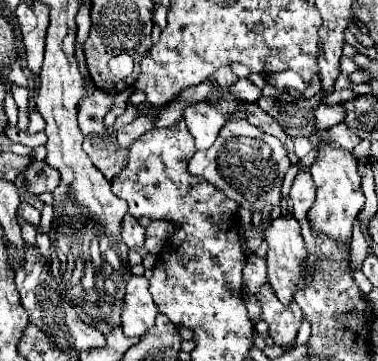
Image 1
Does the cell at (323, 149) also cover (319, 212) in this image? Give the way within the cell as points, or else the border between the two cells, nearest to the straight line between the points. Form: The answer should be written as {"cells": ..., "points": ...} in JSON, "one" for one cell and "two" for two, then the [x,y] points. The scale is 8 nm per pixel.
{"cells":"one","points":[[326,203]]}

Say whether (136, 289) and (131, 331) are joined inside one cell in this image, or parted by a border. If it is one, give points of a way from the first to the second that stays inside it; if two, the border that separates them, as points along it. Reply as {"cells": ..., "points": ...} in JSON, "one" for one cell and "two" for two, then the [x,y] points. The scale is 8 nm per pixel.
{"cells":"one","points":[[131,310]]}

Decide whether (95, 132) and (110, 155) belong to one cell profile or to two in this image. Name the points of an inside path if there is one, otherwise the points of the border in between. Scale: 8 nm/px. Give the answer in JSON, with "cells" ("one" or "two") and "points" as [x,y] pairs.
{"cells":"one","points":[[104,145]]}

